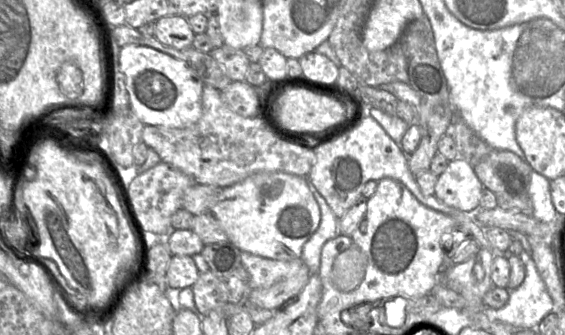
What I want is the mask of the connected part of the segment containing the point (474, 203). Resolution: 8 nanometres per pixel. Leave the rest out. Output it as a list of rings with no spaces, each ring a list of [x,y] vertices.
[[[458,158],[449,162],[445,171],[438,176],[435,185],[435,196],[444,204],[461,211],[471,211],[480,207],[484,186],[477,177],[474,167],[465,159]]]

